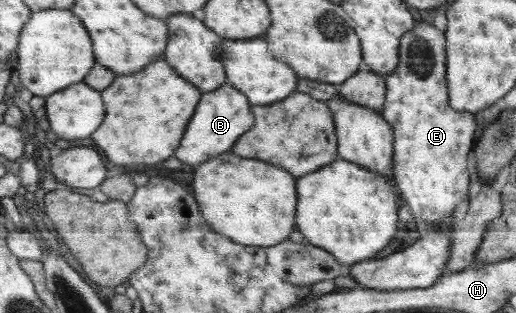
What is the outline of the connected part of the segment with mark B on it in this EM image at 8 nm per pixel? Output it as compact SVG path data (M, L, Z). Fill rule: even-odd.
M229 83L221 86L211 93L205 93L205 101L201 101L201 109L197 111L197 117L193 117L193 125L189 125L189 131L185 135L185 141L181 149L177 151L177 157L191 165L201 165L233 147L233 143L253 125L251 105L248 98L233 89Z

